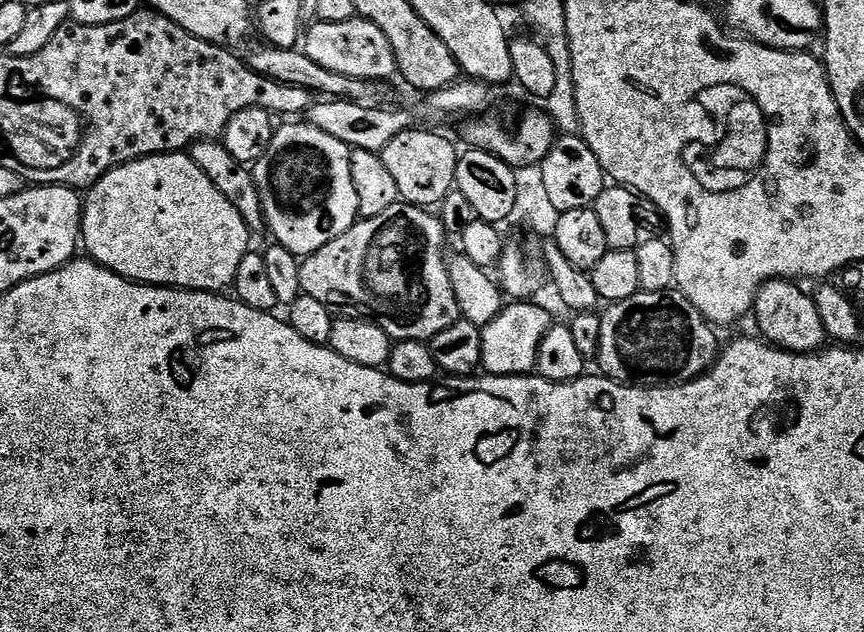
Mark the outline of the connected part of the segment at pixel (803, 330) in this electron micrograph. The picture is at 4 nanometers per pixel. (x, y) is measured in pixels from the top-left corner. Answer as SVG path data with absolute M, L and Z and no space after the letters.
M773 278L765 281L756 291L756 300L752 304L751 315L756 316L760 327L759 335L769 344L785 348L788 352L816 350L825 343L826 333L822 318L818 318L818 306L811 295L799 288L799 283L788 278Z

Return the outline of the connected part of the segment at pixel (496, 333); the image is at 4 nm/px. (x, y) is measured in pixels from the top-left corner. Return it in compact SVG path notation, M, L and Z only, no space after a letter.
M508 302L501 312L480 328L480 337L482 338L482 354L480 362L483 371L489 376L523 376L531 373L536 366L538 358L538 346L542 342L542 338L546 334L546 330L552 327L554 317L547 312L540 304L532 304L536 302Z

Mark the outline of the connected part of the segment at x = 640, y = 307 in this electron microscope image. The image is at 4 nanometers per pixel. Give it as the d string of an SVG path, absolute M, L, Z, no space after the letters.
M679 290L666 292L635 292L630 298L607 305L608 313L601 315L600 348L595 359L600 360L599 371L609 380L640 382L645 376L648 382L687 382L703 376L716 363L718 347L713 325L692 305Z

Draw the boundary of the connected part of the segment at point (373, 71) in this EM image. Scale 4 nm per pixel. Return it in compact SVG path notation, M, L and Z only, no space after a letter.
M357 18L344 22L326 22L325 24L316 22L313 25L309 32L307 29L306 35L303 37L302 51L311 60L318 62L318 66L322 66L334 74L342 74L355 80L366 80L369 82L388 80L391 76L395 77L397 75L394 50L390 50L390 42L386 38L386 34L382 34L382 30L378 30L378 26L374 26L372 20Z

